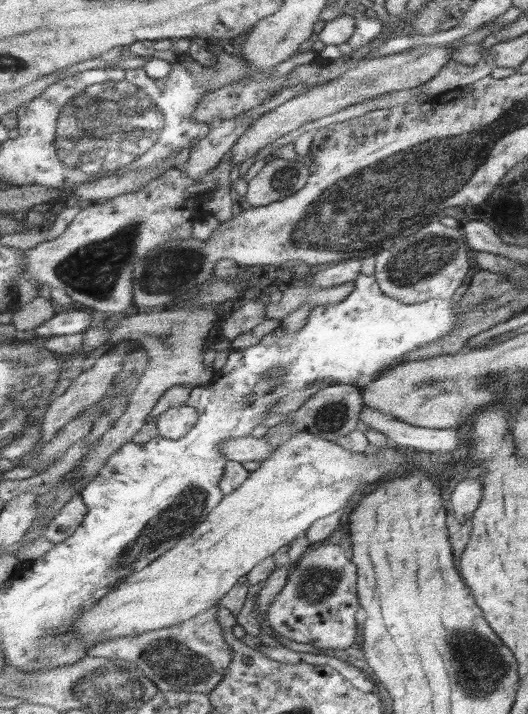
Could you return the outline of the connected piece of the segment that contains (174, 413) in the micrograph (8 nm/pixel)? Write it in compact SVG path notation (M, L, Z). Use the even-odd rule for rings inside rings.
M187 404L170 408L167 412L160 414L157 429L165 439L179 440L194 428L197 421L199 421L198 410Z

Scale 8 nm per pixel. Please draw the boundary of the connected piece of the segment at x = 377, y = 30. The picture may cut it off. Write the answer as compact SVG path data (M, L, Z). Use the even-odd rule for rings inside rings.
M362 15L359 19L355 18L355 22L357 22L355 34L347 42L339 45L326 45L319 54L328 59L352 58L359 49L379 37L384 27L388 26L387 22L377 19L376 16Z

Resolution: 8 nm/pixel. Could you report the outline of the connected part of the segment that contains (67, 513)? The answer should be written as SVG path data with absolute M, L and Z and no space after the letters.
M82 495L73 496L73 499L51 520L45 537L54 543L62 543L77 532L77 528L83 524L87 514L89 514L89 509Z

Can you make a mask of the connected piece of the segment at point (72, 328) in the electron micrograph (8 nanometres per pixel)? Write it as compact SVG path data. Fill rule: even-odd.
M60 309L47 322L32 329L40 338L51 338L61 334L85 334L95 319L81 310Z

